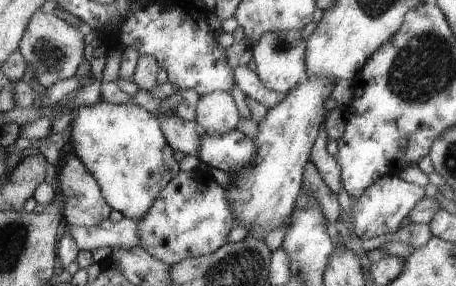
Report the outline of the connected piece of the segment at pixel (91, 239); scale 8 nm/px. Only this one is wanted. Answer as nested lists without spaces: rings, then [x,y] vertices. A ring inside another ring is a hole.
[[[123,217],[119,222],[107,218],[90,227],[65,225],[64,232],[76,242],[79,250],[97,250],[99,247],[124,248],[140,246],[136,220]]]

